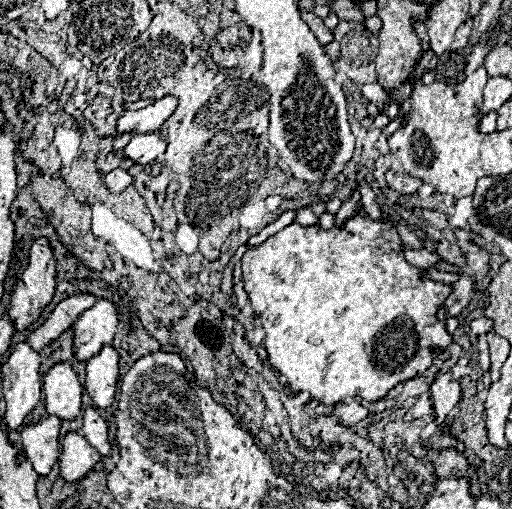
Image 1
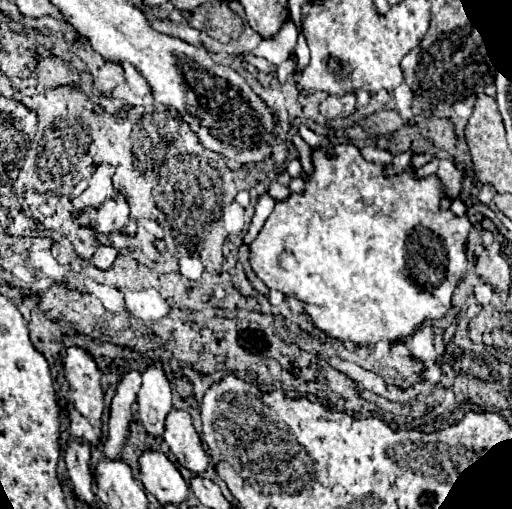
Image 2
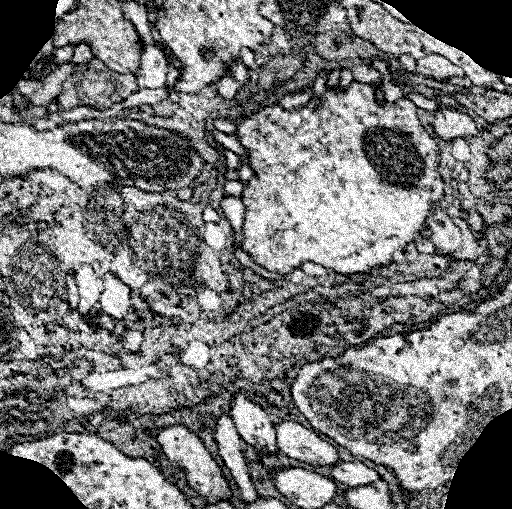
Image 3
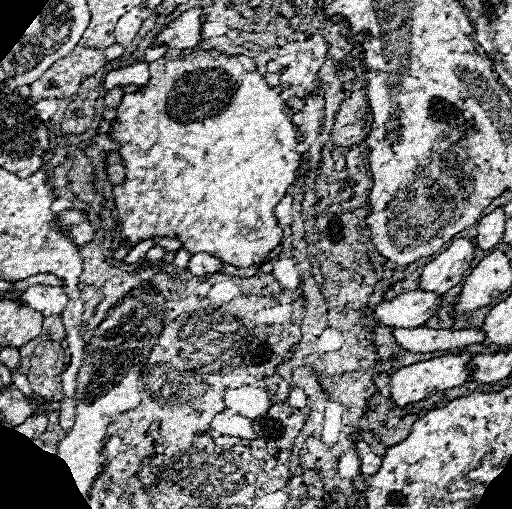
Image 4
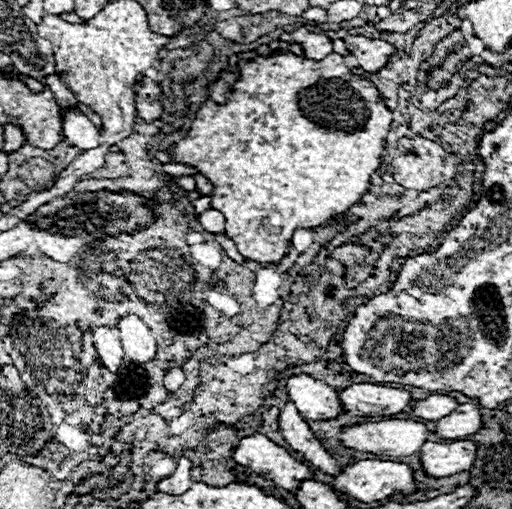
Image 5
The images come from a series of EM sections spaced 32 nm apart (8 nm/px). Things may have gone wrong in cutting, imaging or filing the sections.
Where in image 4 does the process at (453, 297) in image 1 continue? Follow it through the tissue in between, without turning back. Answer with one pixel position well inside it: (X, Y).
(113, 98)

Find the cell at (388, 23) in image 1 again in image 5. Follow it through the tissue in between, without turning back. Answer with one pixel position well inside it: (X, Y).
(6, 102)

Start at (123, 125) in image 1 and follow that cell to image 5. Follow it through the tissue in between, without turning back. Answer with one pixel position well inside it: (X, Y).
(107, 341)

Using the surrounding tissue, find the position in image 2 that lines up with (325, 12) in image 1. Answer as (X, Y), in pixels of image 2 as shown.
(175, 13)

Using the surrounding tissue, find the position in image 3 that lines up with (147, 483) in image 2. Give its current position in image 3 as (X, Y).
(301, 504)

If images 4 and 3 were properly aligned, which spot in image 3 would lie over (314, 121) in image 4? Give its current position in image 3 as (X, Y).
(401, 270)

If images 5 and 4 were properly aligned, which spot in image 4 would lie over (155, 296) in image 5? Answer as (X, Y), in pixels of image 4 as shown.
(220, 359)

